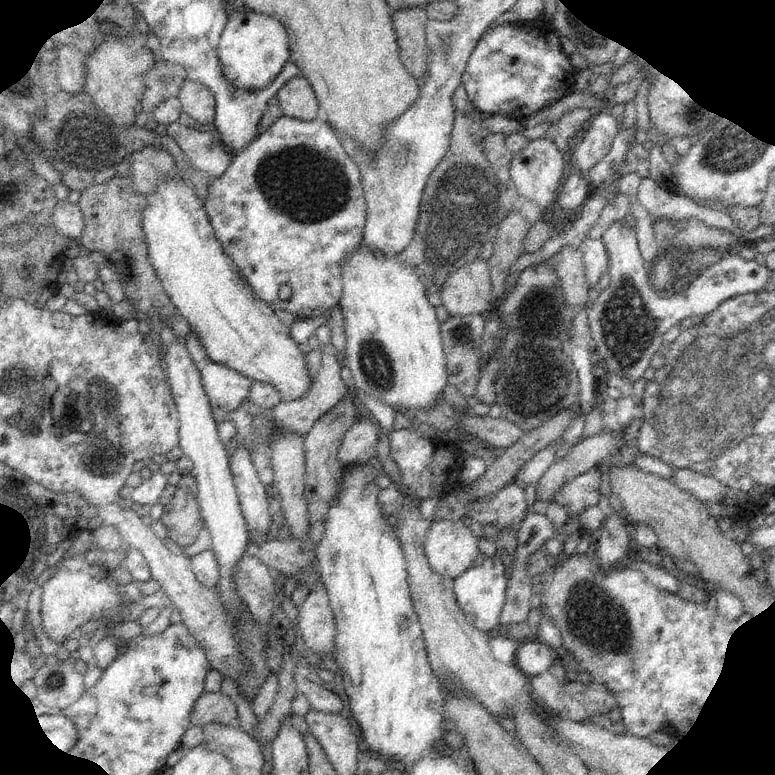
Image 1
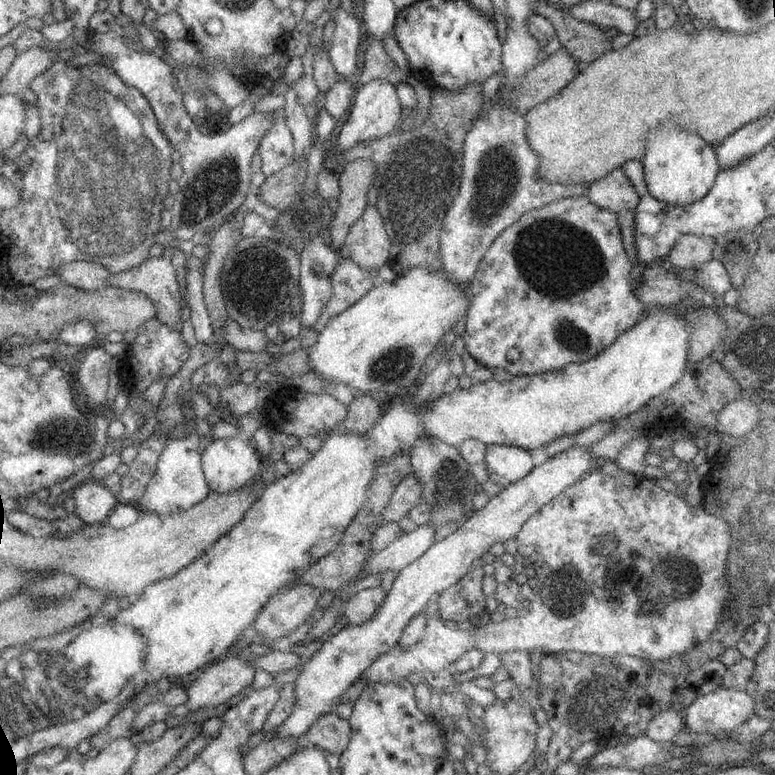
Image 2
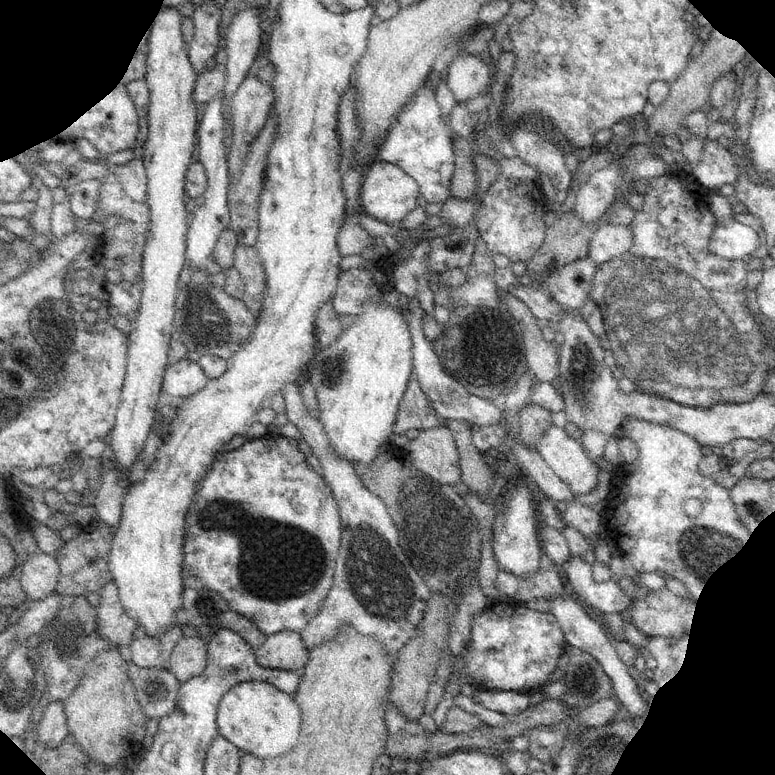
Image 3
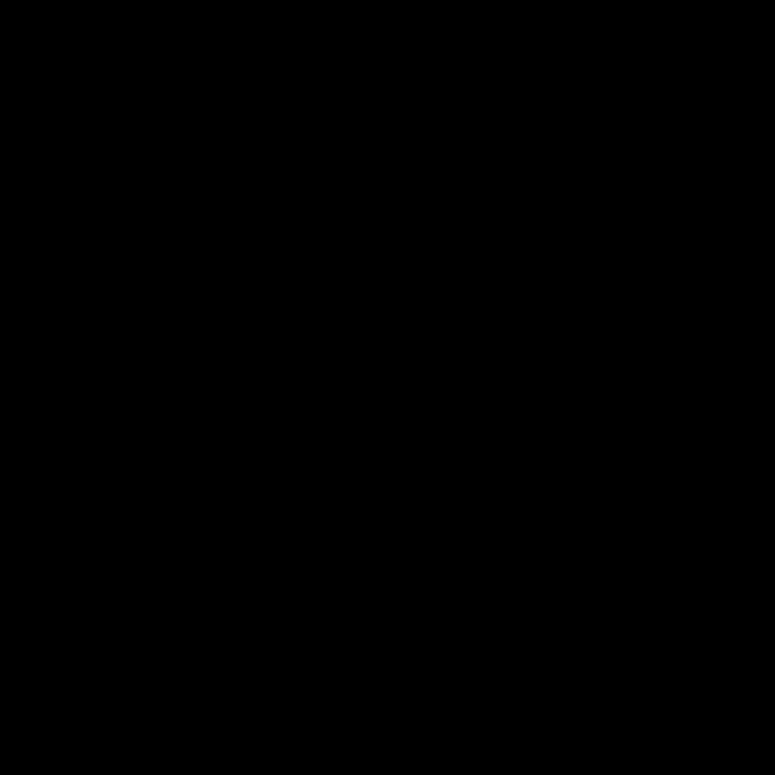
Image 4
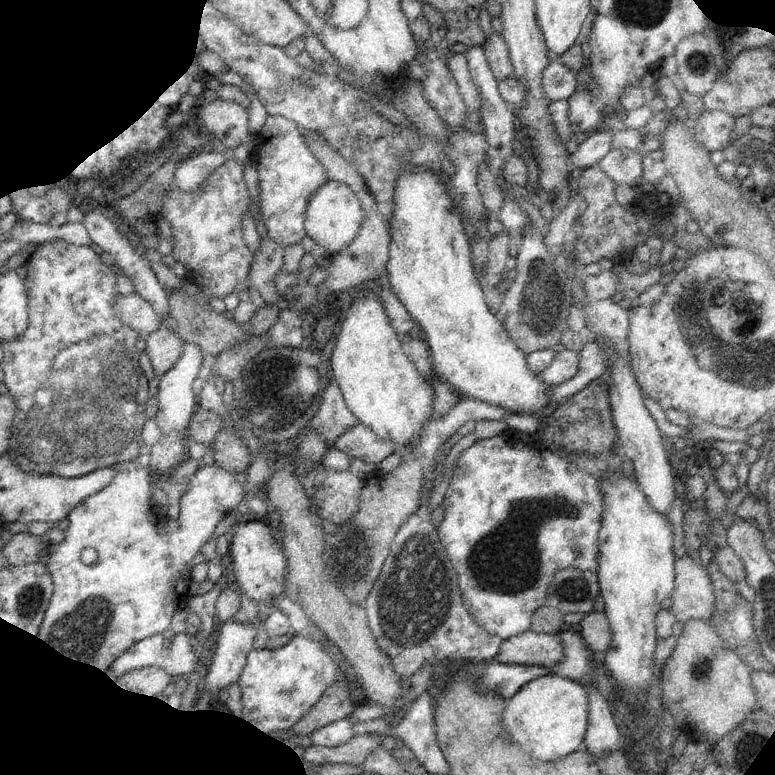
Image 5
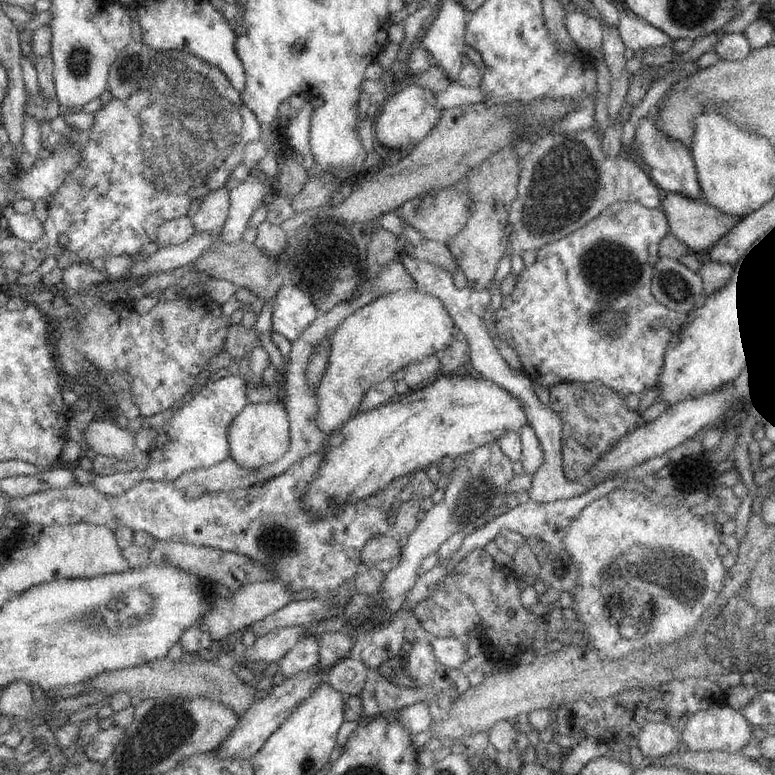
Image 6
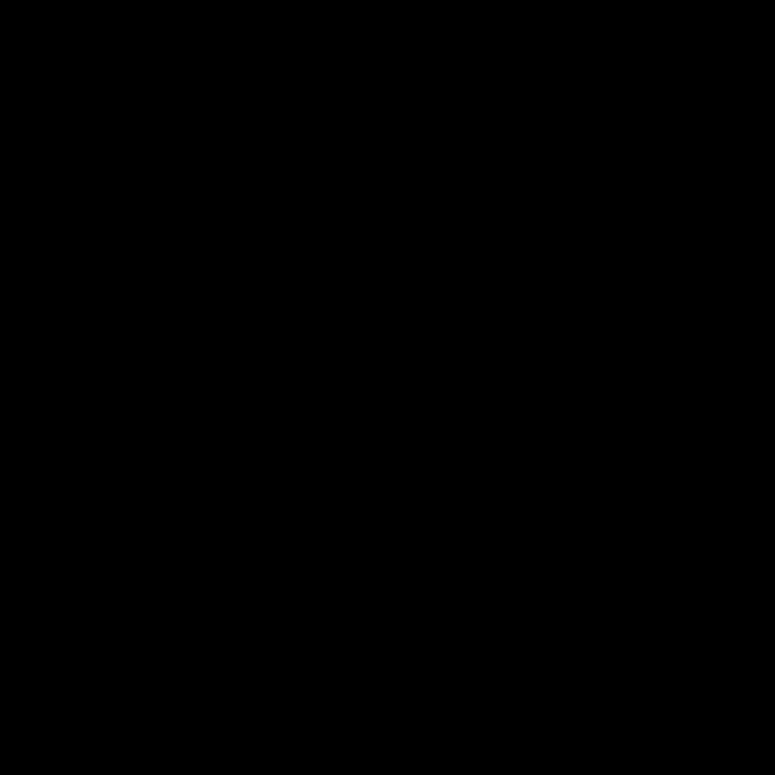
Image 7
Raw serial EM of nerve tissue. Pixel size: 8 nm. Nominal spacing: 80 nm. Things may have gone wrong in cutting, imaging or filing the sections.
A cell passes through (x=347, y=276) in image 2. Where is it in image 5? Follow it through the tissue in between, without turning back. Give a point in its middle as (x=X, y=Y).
(x=359, y=442)

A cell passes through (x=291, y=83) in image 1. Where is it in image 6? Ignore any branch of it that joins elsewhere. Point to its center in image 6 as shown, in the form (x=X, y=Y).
(x=700, y=226)

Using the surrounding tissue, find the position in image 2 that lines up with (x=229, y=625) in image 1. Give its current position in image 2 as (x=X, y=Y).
(x=365, y=656)

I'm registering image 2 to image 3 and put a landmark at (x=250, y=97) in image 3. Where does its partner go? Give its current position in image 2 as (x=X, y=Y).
(x=267, y=627)

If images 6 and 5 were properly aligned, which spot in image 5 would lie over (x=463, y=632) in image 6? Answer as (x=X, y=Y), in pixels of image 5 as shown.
(x=616, y=186)

